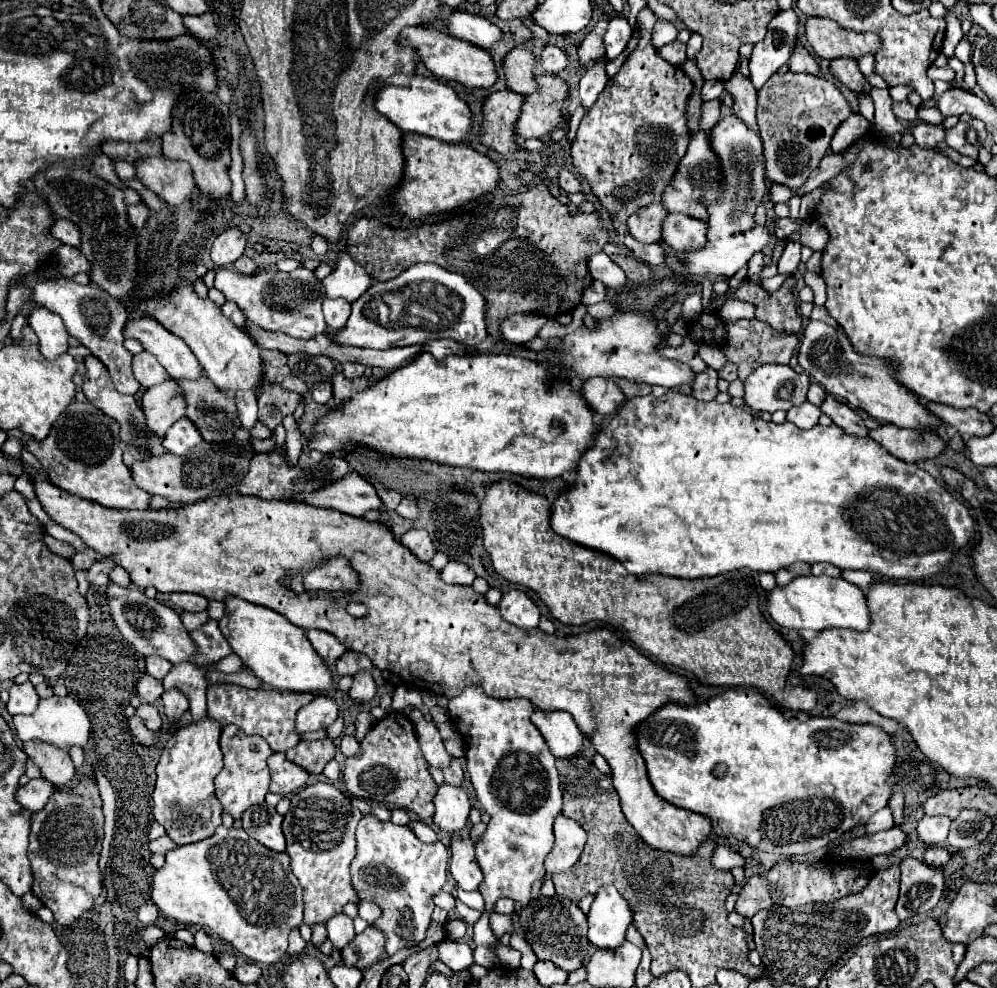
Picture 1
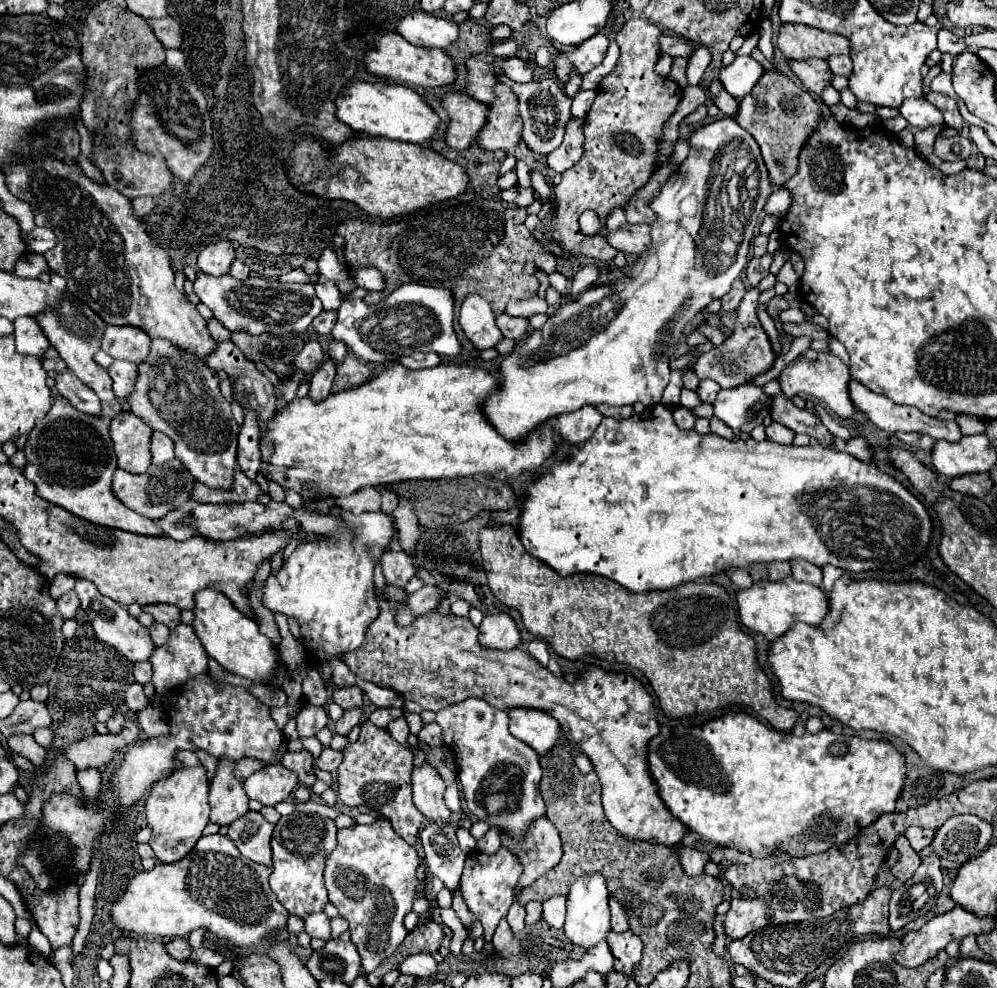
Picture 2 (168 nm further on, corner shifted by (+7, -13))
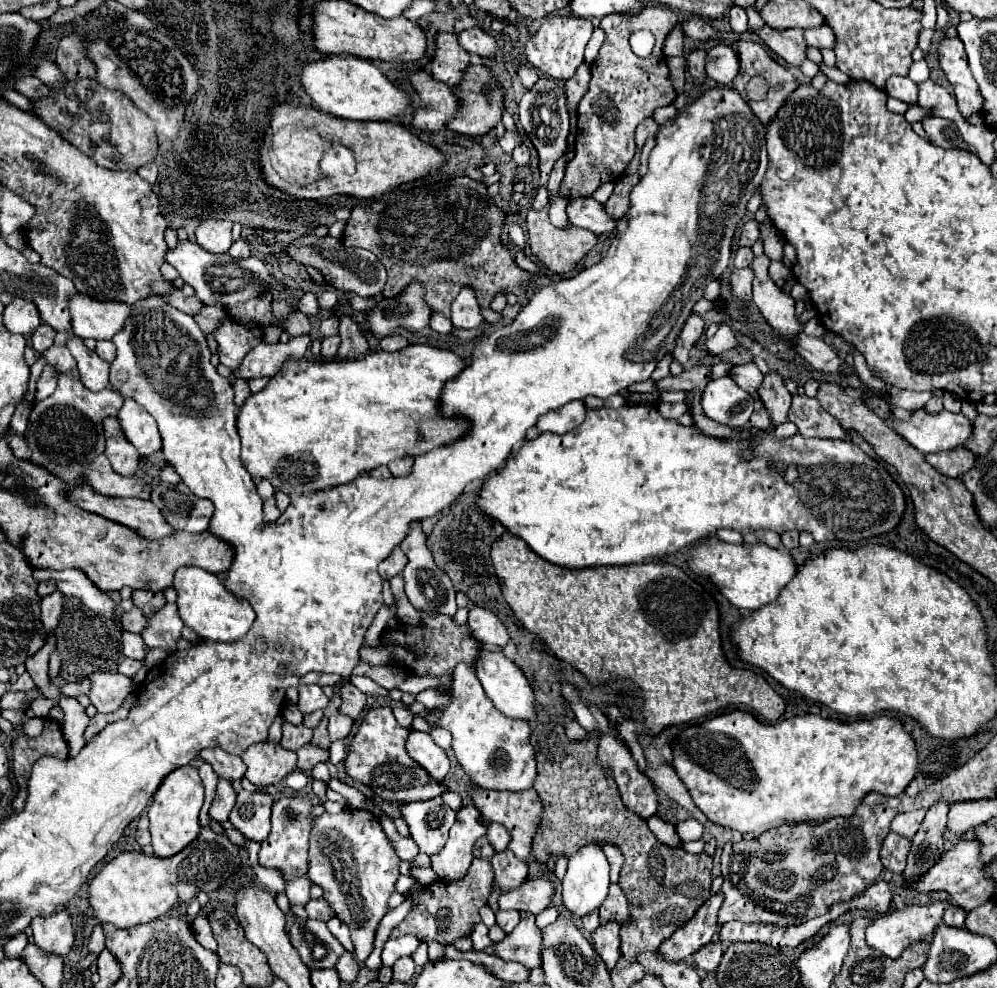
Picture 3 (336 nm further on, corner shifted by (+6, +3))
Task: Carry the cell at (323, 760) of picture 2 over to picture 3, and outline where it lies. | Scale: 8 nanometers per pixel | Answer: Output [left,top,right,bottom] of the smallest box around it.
[296,744,330,772]

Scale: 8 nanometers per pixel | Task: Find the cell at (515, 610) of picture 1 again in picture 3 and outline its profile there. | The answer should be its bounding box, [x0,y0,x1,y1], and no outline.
[468,606,510,646]

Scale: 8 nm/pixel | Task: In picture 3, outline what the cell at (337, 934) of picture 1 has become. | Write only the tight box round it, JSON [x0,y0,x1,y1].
[286,876,312,906]

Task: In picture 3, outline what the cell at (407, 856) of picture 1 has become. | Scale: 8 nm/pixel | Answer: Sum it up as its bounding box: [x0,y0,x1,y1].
[308,808,400,962]

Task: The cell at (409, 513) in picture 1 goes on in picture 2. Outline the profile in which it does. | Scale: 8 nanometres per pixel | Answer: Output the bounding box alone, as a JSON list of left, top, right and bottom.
[381,490,397,514]

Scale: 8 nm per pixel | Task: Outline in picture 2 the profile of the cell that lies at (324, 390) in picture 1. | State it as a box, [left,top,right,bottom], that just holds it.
[309,358,335,400]

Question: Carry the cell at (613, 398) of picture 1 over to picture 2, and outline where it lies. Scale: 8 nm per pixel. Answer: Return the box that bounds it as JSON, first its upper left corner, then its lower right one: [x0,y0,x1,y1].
[553,406,603,444]

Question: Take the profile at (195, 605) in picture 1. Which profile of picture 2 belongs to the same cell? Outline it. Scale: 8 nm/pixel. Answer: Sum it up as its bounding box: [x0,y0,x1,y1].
[143,604,181,628]

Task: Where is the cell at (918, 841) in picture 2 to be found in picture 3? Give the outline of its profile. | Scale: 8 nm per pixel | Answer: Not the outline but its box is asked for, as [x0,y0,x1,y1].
[890,810,926,838]

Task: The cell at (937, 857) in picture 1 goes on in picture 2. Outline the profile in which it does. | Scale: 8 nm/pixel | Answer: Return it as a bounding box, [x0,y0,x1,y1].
[891,834,921,882]

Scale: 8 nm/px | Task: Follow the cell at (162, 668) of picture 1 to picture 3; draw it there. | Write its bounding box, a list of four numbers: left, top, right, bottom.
[122,632,150,660]

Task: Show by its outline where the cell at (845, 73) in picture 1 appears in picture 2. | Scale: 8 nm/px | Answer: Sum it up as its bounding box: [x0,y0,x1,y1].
[789,60,833,94]

